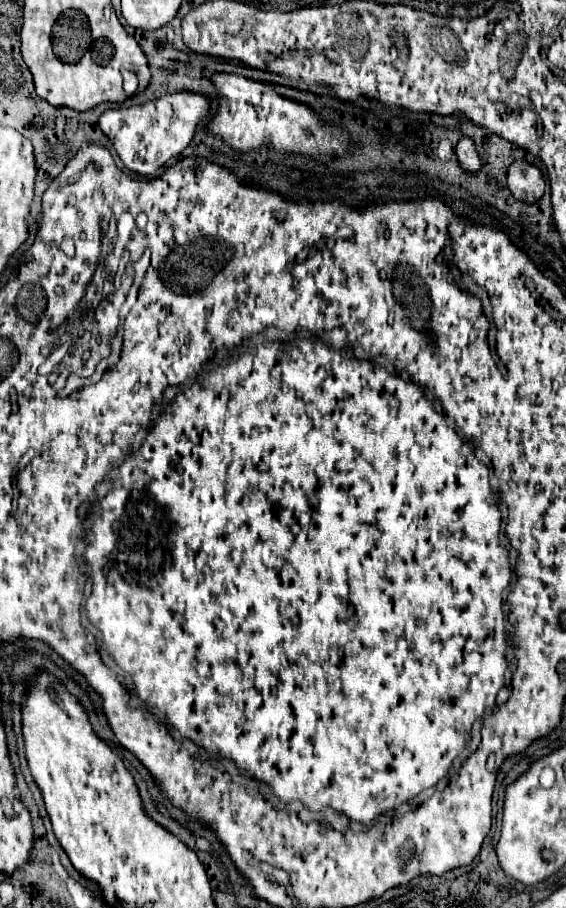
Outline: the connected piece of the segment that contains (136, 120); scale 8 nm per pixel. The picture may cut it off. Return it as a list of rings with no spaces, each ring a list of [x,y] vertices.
[[[168,93],[142,105],[104,111],[100,127],[128,169],[140,175],[154,175],[168,159],[188,147],[198,123],[208,115],[208,111],[210,99],[202,93]]]

